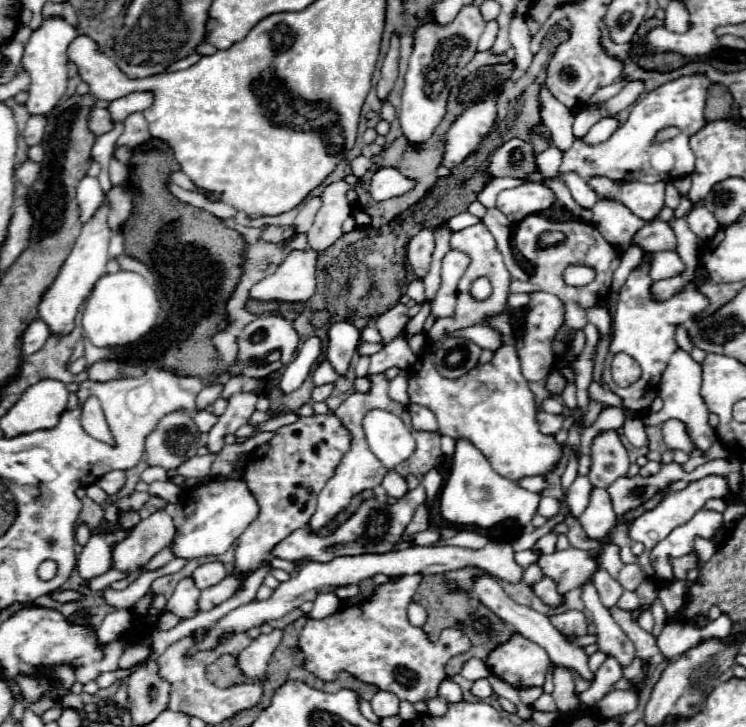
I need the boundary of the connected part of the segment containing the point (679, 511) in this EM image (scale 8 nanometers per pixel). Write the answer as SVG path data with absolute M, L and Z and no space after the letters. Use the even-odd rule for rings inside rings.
M710 475L710 477L704 477L700 481L694 481L690 483L686 489L682 491L676 491L676 493L668 493L656 509L652 511L646 511L642 517L638 517L632 525L630 525L630 539L634 541L640 541L646 545L646 551L650 551L658 541L662 541L666 535L670 535L670 531L674 527L680 527L684 525L686 521L690 521L702 507L708 499L714 499L714 497L724 497L728 493L728 483L724 477L718 477L718 475Z

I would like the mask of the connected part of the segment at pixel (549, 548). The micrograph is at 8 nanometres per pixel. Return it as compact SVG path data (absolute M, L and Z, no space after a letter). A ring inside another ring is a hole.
M548 533L534 543L534 549L540 549L542 553L554 553L556 551L556 539L550 537L550 533Z

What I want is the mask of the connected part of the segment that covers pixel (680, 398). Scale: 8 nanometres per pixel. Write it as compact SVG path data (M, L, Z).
M680 347L674 351L674 355L668 361L668 367L662 373L662 381L660 381L660 397L664 401L664 407L660 413L646 413L642 417L644 425L662 425L668 419L680 419L686 423L690 437L694 439L696 447L706 451L714 441L716 441L716 431L708 425L708 409L704 405L704 399L700 395L700 383L702 383L702 367L700 363L696 363L690 353L682 351Z

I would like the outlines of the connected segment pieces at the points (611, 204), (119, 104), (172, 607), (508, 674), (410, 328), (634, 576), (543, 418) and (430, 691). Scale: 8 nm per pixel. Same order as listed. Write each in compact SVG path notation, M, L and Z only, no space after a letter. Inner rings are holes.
M600 199L592 209L592 223L614 243L616 249L626 251L628 239L646 223L644 219L630 213L620 201Z
M130 93L130 95L120 97L120 99L110 103L110 107L108 107L110 119L112 119L112 123L120 123L128 115L148 109L150 103L152 103L152 95L150 93Z
M186 577L178 583L178 587L176 587L174 595L168 599L166 607L170 613L174 613L182 619L194 617L198 613L198 605L196 605L198 597L200 597L200 589L196 587L192 577Z
M520 633L494 649L486 661L490 671L514 687L542 687L548 667L546 651Z
M424 303L424 305L422 305L422 309L420 309L420 313L418 313L414 319L410 319L410 321L408 321L408 325L406 325L408 337L410 337L410 335L414 335L414 333L420 333L420 331L422 331L422 325L424 325L424 321L428 319L430 309L432 309L432 305L430 305L430 303Z
M628 563L622 567L622 571L618 573L618 583L628 589L628 591L634 591L640 583L642 583L642 569L638 563Z
M538 411L538 423L540 423L542 433L554 435L562 429L564 415L552 415L552 413L546 413L546 411Z
M408 575L396 583L388 581L384 585L378 585L376 593L360 605L340 609L334 615L328 615L326 619L318 619L318 621L308 619L302 633L300 633L300 641L298 641L298 647L304 655L304 667L312 675L316 675L324 681L334 681L342 671L346 671L346 673L354 675L358 681L368 683L368 685L376 685L378 689L390 691L390 693L398 695L402 701L410 701L410 703L438 697L440 683L444 679L448 679L446 669L444 669L446 663L454 655L468 651L470 639L466 639L466 635L462 631L446 629L446 633L440 633L438 641L430 641L422 627L414 627L408 621L406 609L408 609L408 603L410 603L420 581L422 581L422 575Z

